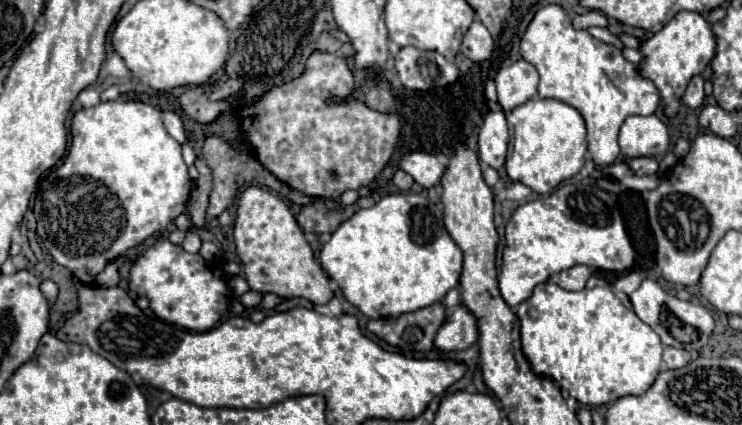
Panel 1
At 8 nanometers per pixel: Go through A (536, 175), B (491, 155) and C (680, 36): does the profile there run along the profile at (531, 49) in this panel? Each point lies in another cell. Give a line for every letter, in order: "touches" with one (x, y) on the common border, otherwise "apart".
A: touches (578, 113)
B: apart
C: touches (650, 81)

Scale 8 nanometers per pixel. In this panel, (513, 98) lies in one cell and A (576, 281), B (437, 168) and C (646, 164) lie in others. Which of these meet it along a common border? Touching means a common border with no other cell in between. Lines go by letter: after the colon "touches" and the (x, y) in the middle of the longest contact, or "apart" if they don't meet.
A: apart
B: apart
C: apart

